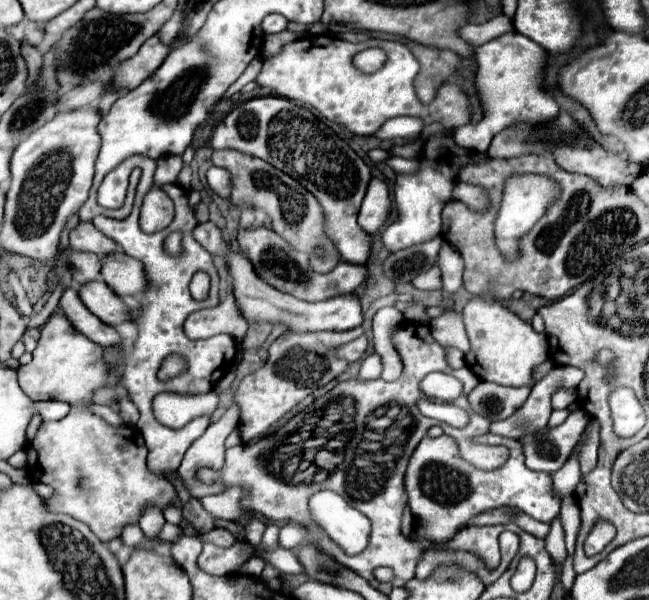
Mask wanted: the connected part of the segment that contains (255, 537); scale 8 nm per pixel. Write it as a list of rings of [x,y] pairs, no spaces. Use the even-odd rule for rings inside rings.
[[[250,518],[248,526],[246,526],[246,540],[248,540],[252,546],[260,546],[264,530],[266,530],[266,524],[264,524],[264,522],[260,522],[258,518]]]

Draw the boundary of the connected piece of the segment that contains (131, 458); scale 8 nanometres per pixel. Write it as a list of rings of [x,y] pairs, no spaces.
[[[54,312],[50,320],[44,324],[40,334],[40,344],[34,350],[34,358],[30,364],[18,368],[18,382],[20,388],[34,400],[64,400],[71,406],[71,411],[62,420],[42,422],[36,438],[28,442],[28,472],[32,480],[48,484],[56,490],[56,494],[46,500],[48,508],[52,512],[70,514],[72,518],[88,524],[100,540],[110,542],[112,538],[120,536],[120,530],[126,524],[134,524],[140,520],[142,508],[146,504],[156,504],[158,508],[166,508],[170,502],[176,506],[182,506],[174,486],[148,470],[146,466],[146,444],[136,428],[114,428],[108,422],[104,422],[100,416],[90,411],[90,404],[94,396],[94,390],[103,386],[110,375],[110,368],[104,362],[102,348],[96,348],[92,340],[88,340],[84,334],[80,334],[72,322],[62,314]]]

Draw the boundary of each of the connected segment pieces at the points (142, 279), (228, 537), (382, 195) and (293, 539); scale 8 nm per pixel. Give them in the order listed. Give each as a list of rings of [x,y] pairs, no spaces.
[[[124,252],[104,256],[102,278],[120,296],[144,294],[146,288],[148,288],[146,272],[144,272],[142,262],[130,258]]]
[[[214,528],[212,532],[198,534],[198,536],[200,536],[202,542],[214,542],[214,544],[218,544],[222,548],[228,548],[228,546],[232,546],[236,542],[236,538],[228,530],[220,530],[220,528]]]
[[[372,178],[358,214],[358,224],[368,234],[376,234],[378,228],[388,220],[390,208],[392,208],[392,202],[390,202],[390,192],[386,182],[380,178]]]
[[[289,522],[281,528],[279,544],[287,549],[298,546],[308,534],[308,530],[302,526]]]

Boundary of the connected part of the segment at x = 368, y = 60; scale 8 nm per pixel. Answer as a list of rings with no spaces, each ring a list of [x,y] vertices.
[[[369,48],[354,56],[354,66],[364,72],[376,72],[385,63],[386,54],[379,48]]]

